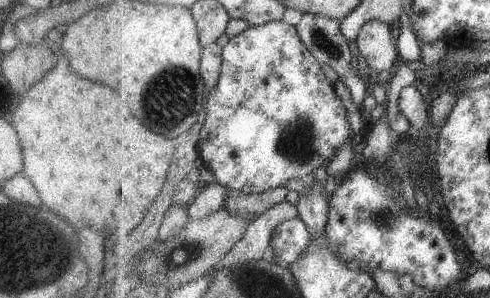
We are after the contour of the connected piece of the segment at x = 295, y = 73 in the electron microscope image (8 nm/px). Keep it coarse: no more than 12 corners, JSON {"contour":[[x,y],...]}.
{"contour":[[284,19],[229,39],[199,141],[244,194],[355,134]]}

